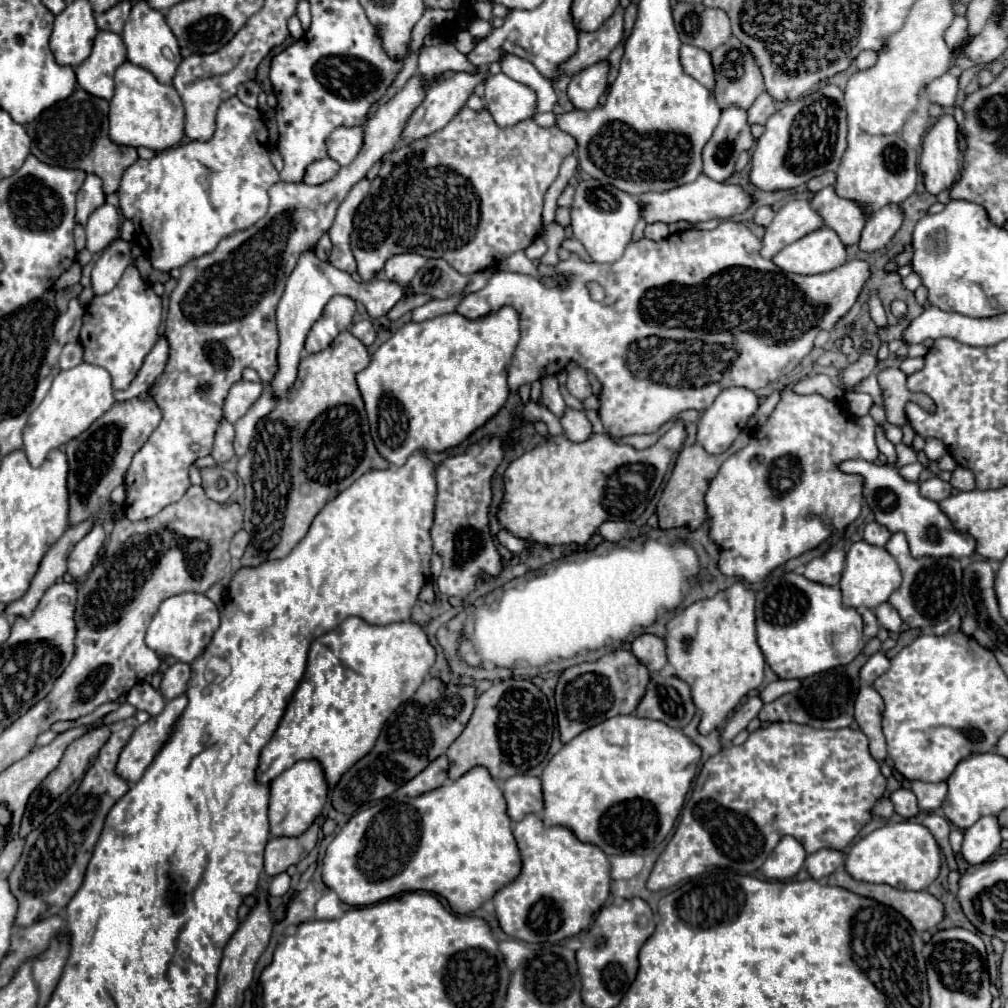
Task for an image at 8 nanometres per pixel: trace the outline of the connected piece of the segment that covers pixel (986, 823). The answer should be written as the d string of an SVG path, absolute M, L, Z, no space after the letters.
M995 816L979 818L971 828L963 832L961 856L969 864L981 864L983 860L989 860L999 850L1001 844L999 830L1001 828Z

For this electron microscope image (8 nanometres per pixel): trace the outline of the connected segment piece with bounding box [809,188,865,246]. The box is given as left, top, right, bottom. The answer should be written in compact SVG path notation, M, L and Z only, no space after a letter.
M823 188L811 198L809 204L821 216L823 226L835 230L845 246L859 242L865 216L855 202L839 198L833 188Z

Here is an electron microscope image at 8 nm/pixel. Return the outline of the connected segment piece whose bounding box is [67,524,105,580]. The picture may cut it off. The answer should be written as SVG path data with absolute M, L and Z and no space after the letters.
M93 524L93 528L87 532L83 540L73 548L69 556L69 574L79 580L91 572L91 568L99 562L101 548L105 544L105 530L103 524Z

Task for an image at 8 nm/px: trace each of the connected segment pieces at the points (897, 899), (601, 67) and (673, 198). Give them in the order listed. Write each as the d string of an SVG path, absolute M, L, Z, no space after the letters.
M843 868L835 870L829 876L829 884L841 886L853 894L873 898L885 906L891 906L899 914L903 914L917 932L935 930L935 926L943 920L943 904L933 898L929 892L905 892L887 884L867 884L853 880Z
M599 62L585 68L569 82L567 96L577 110L593 110L599 104L599 98L607 86L607 72L607 62Z
M699 174L699 178L695 182L671 188L667 192L645 192L637 196L637 202L641 204L641 218L647 224L655 224L655 222L663 222L663 224L675 224L675 222L705 222L711 218L723 220L723 218L731 218L735 214L741 214L749 208L751 198L741 190L741 186L733 186L733 184L721 184L715 182L703 174Z

